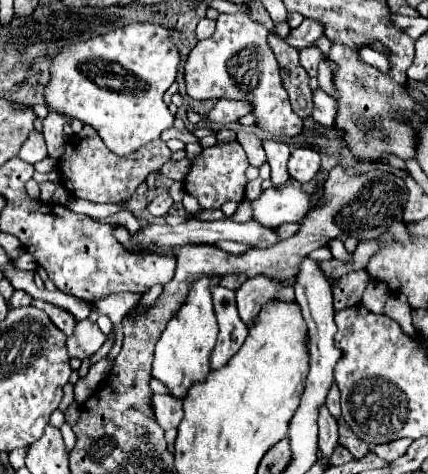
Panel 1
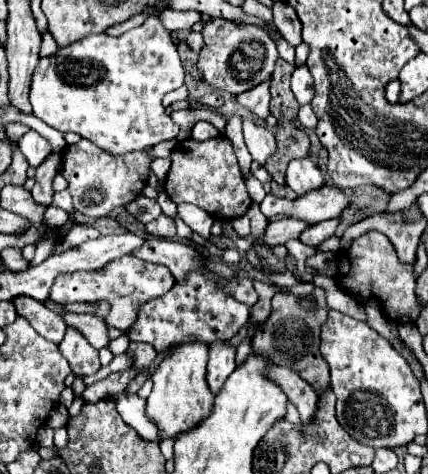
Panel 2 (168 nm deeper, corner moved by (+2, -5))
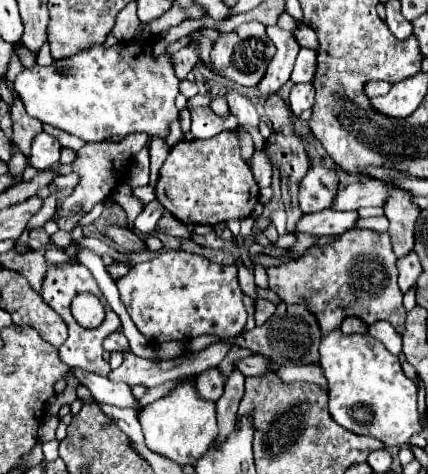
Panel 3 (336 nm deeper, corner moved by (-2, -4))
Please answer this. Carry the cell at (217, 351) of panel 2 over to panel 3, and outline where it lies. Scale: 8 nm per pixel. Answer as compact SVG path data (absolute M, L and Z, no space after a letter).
M209 368L197 376L197 386L199 386L199 394L203 394L203 398L215 402L223 394L225 378L219 368Z

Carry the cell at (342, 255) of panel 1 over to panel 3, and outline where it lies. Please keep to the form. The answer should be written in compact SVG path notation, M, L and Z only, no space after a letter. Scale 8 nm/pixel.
M277 210L277 212L273 212L273 214L271 214L270 218L272 223L275 225L278 234L280 236L286 235L286 212L283 212L283 210Z

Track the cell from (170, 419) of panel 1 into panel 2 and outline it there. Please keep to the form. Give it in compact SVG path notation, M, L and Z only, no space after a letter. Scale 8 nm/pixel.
M119 393L119 395L111 395L109 399L115 403L121 419L129 427L133 427L139 435L143 435L143 439L159 441L155 423L151 423L145 417L145 399L141 399L137 393Z

